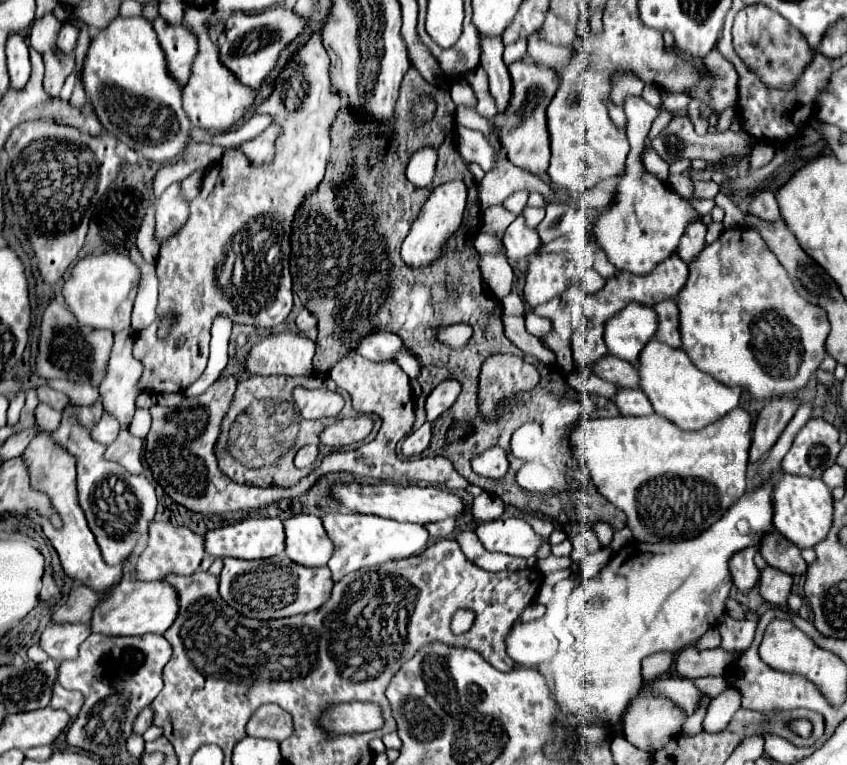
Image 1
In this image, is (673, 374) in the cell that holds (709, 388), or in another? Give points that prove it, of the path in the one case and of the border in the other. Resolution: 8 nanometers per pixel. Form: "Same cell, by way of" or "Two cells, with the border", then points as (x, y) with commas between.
Same cell, by way of (691, 394)

